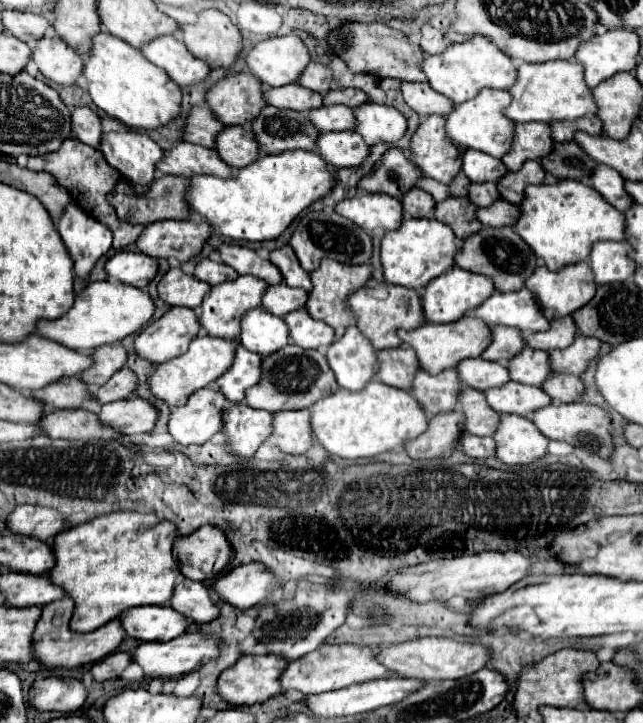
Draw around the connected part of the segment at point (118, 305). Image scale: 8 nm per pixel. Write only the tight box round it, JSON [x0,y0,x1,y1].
[36,281,154,351]

